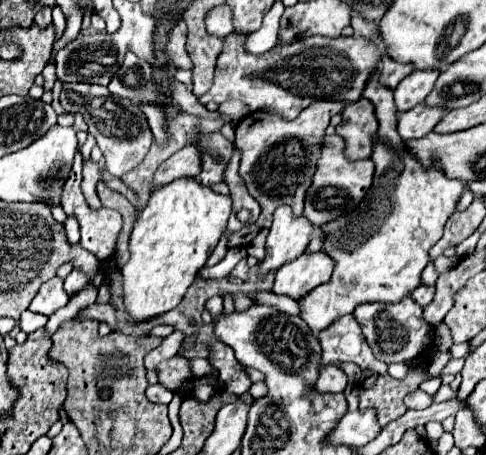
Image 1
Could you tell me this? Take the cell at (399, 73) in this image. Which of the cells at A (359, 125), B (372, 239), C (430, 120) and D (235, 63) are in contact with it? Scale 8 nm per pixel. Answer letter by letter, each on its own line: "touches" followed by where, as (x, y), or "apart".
A: apart
B: touches (382, 82)
C: apart
D: touches (378, 60)

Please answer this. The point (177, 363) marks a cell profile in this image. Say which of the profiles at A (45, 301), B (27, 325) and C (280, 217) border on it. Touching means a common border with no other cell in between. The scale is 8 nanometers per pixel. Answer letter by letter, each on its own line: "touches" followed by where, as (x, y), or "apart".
A: apart
B: apart
C: apart

